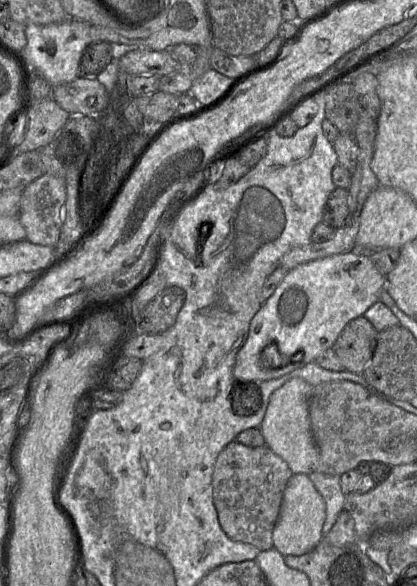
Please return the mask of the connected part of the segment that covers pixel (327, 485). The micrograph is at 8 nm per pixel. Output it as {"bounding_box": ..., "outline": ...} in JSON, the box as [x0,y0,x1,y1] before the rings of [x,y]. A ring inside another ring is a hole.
{"bounding_box":[308,472,346,536],"outline":[[[312,472],[308,476],[325,502],[326,518],[322,528],[322,535],[325,536],[334,526],[340,512],[344,510],[346,495],[341,489],[340,476],[321,472]]]}

